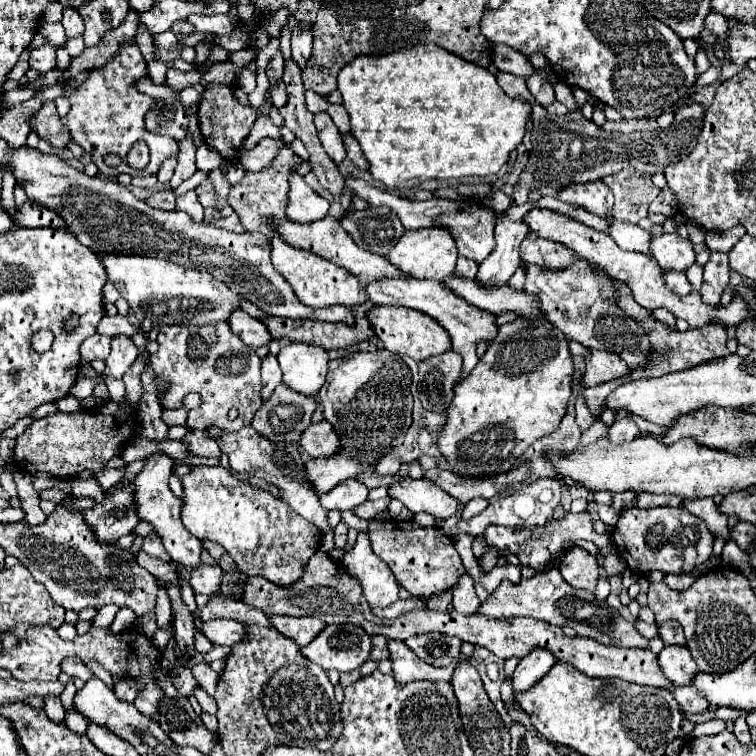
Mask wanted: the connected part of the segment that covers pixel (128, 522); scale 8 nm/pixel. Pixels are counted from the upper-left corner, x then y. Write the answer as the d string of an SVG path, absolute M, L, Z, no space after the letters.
M134 484L114 492L110 490L108 496L94 508L80 510L100 544L110 544L120 536L130 534L140 522L138 516L134 516L134 506L130 504L130 488L134 488Z

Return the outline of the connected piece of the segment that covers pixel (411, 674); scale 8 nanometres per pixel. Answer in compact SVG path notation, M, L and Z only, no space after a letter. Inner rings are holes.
M388 640L388 650L390 650L390 660L392 660L392 676L404 684L414 682L414 680L450 682L454 668L462 660L468 660L464 654L460 654L458 660L454 660L446 668L434 668L430 664L422 664L422 660L418 660L418 656L414 656L414 652L410 652L410 648L406 648L406 644L400 640Z

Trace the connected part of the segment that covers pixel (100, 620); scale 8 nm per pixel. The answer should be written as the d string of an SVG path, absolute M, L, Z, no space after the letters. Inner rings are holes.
M114 604L102 606L102 608L98 610L98 616L92 620L92 626L96 626L96 628L108 628L108 626L112 624L112 620L114 620L114 616L116 616L118 610L120 610L120 608L114 606Z

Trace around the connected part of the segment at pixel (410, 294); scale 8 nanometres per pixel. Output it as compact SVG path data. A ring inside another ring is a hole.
M380 280L380 282L370 282L366 286L366 294L370 296L370 300L374 304L386 304L386 306L404 306L404 308L412 308L418 312L424 312L428 316L432 316L440 326L446 328L446 332L452 338L452 348L456 352L462 354L464 358L464 366L462 366L462 374L458 378L458 382L462 378L466 378L470 374L470 370L474 368L474 348L476 348L476 340L484 338L484 340L492 340L496 336L496 316L490 312L482 312L480 308L470 306L466 300L462 300L456 292L452 292L450 288L446 288L446 284L442 284L440 280Z

